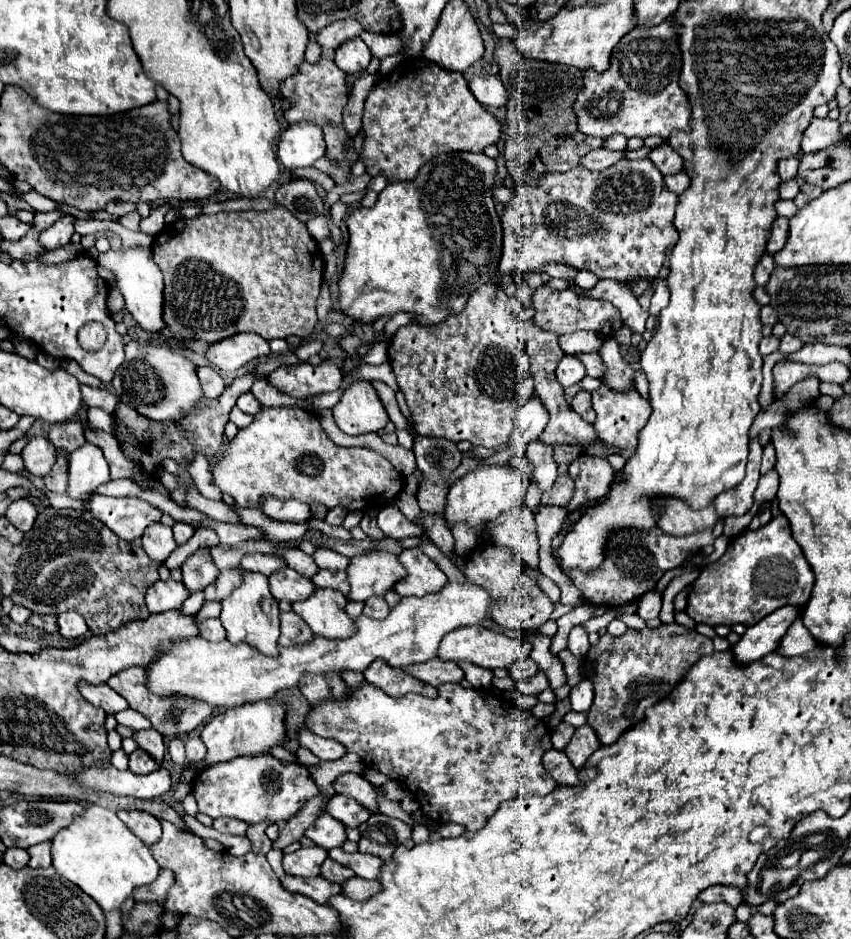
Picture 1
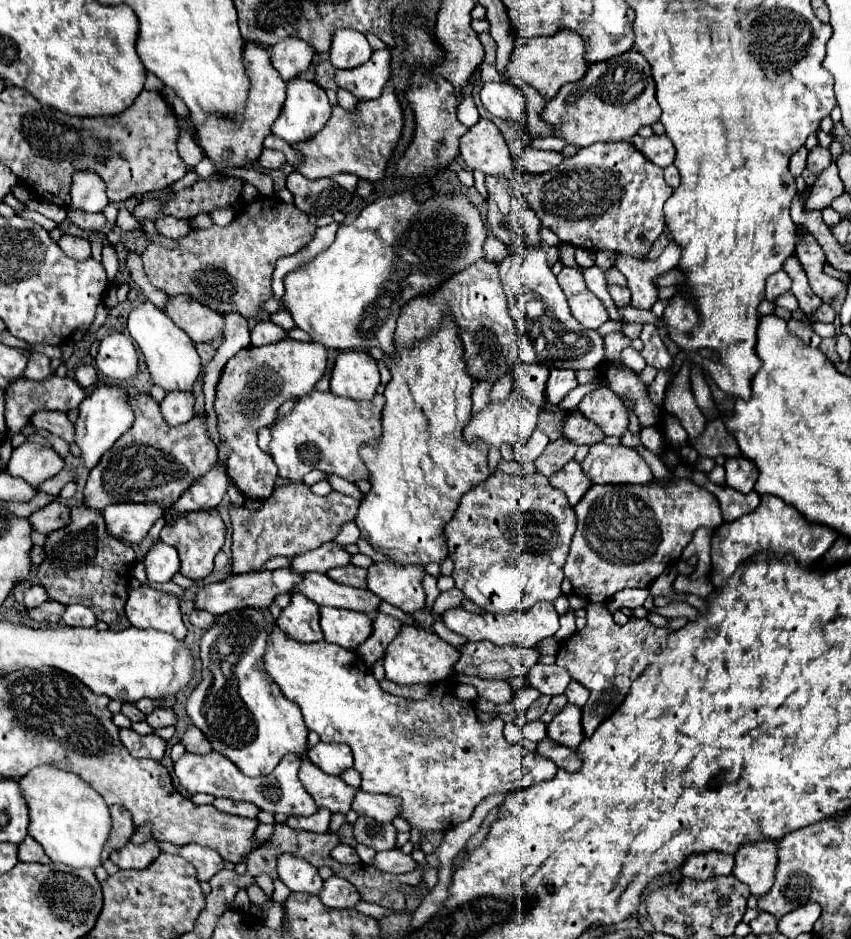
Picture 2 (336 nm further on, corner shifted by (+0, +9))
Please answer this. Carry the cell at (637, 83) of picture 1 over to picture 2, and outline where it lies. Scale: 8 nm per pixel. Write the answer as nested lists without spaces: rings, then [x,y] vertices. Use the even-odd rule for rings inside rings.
[[[635,50],[601,64],[591,64],[583,80],[565,84],[541,112],[541,120],[553,126],[553,136],[585,148],[595,142],[629,140],[641,126],[659,120],[661,108],[655,98],[655,82],[649,62]]]

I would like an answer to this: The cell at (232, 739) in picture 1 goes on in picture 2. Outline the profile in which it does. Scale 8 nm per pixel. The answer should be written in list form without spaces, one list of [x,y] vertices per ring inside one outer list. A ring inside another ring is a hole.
[[[255,608],[233,610],[217,616],[215,624],[201,638],[201,682],[195,686],[187,700],[187,714],[193,724],[207,736],[213,744],[213,750],[227,756],[245,776],[261,776],[273,772],[273,768],[287,754],[305,754],[307,752],[307,726],[297,704],[289,702],[279,686],[267,676],[263,668],[263,652],[267,644],[267,618]]]

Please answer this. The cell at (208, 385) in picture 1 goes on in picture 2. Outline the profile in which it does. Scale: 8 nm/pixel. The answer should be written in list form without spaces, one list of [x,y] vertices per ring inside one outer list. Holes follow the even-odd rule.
[[[171,392],[163,398],[159,404],[163,420],[167,420],[169,426],[181,426],[193,418],[193,394],[187,392]]]

